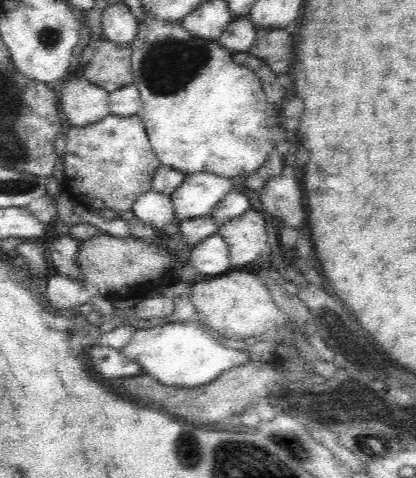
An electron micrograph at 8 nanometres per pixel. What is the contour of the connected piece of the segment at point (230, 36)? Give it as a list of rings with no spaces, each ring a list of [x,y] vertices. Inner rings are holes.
[[[250,16],[235,17],[220,34],[218,43],[229,52],[248,52],[256,39],[257,28]]]

